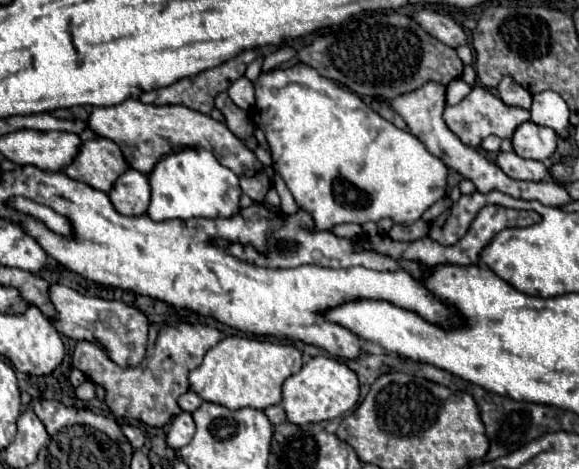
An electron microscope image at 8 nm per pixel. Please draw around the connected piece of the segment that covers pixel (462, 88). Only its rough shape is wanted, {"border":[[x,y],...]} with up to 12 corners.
{"border":[[455,79],[447,85],[447,103],[457,105],[471,87]]}

